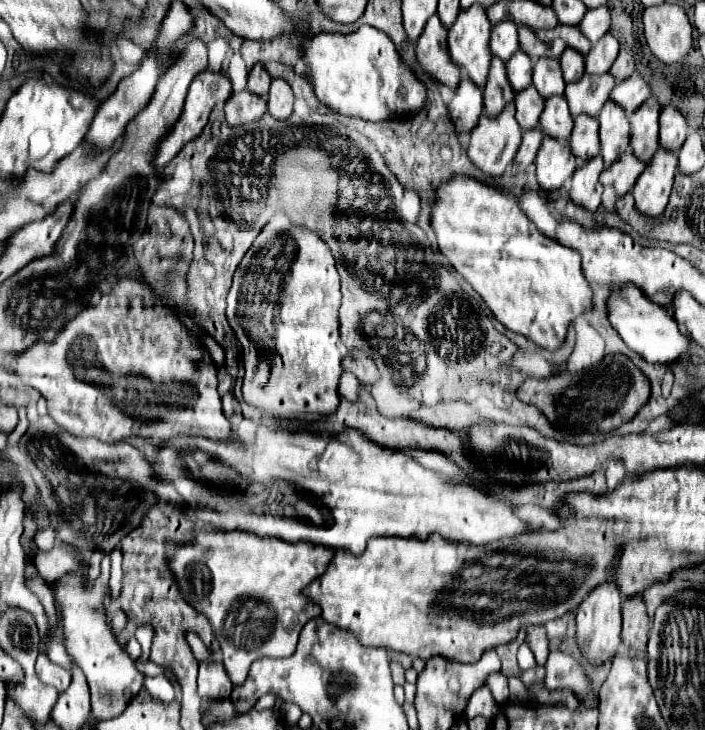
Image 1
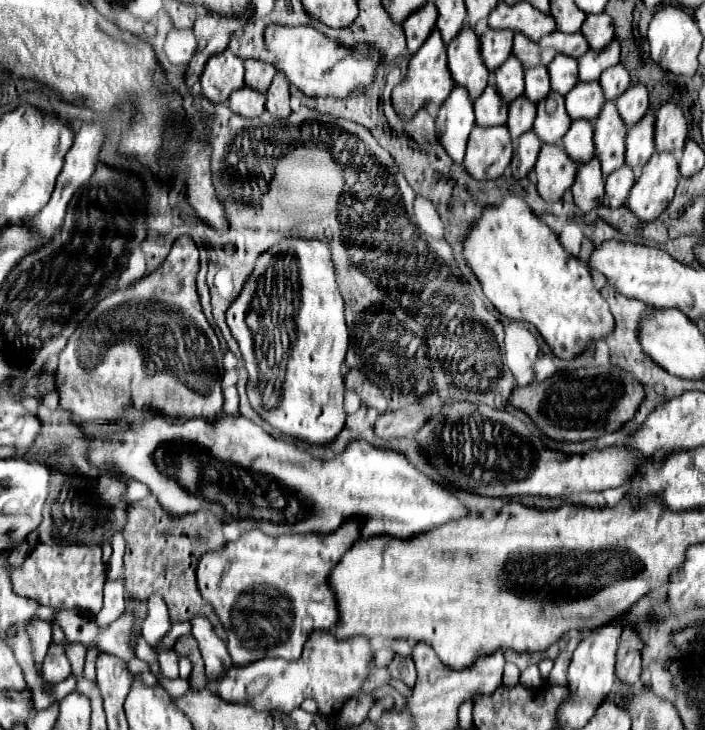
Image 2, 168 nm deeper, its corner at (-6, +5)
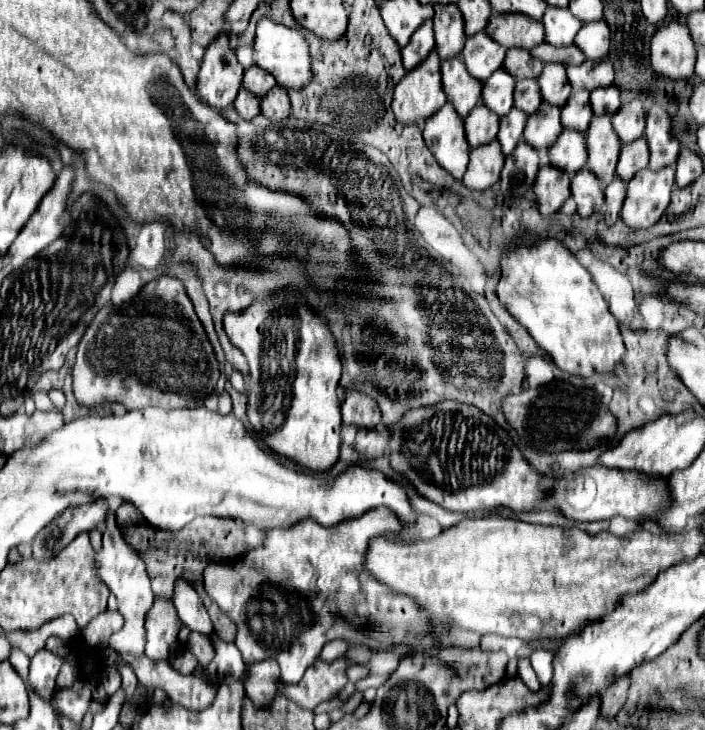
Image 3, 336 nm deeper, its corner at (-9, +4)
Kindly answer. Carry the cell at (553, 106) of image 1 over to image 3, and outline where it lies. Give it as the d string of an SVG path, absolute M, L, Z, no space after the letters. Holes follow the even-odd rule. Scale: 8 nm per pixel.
M546 102L540 104L540 108L532 116L528 116L524 128L524 142L536 150L550 146L550 142L554 142L554 138L558 138L558 134L562 132L558 114L560 110L556 106L546 106Z

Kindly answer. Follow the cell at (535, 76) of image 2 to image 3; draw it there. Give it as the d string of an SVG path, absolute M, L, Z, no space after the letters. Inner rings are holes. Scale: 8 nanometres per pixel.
M516 82L514 88L514 108L534 114L538 106L542 104L542 98L538 98L538 82Z

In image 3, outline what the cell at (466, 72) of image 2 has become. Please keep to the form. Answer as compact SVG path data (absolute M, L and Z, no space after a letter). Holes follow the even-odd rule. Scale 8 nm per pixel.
M450 58L450 62L442 62L442 90L456 114L466 118L466 114L478 104L478 90L482 90L482 84L466 74L462 58Z

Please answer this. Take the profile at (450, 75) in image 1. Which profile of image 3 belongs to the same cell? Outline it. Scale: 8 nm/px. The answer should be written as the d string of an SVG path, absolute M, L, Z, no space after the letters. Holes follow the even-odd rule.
M430 52L430 56L410 70L394 90L392 110L396 120L402 124L420 124L422 120L436 114L444 104L446 96L442 94L442 78L440 78L440 58Z

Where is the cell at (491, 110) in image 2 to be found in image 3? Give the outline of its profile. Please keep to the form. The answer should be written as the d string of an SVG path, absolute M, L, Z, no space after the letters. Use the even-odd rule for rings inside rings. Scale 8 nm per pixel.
M474 106L472 112L464 118L464 134L470 148L484 146L496 138L498 118L494 118L486 106Z

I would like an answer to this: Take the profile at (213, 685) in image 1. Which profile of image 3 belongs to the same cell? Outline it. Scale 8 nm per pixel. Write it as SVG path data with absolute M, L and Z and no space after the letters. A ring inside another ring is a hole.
M178 580L176 582L172 602L174 602L176 610L178 610L180 620L192 632L200 632L204 636L210 636L212 634L212 622L208 618L208 612L204 608L200 596L196 594L196 590L188 582L184 582L184 580Z

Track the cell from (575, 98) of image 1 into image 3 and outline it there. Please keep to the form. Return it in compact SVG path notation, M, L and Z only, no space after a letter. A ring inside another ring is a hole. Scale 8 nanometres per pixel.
M578 90L578 94L570 94L566 106L562 106L562 114L560 114L560 122L562 128L566 130L576 130L580 134L586 132L586 126L592 120L592 110L590 110L590 102L588 102L590 92L588 90Z

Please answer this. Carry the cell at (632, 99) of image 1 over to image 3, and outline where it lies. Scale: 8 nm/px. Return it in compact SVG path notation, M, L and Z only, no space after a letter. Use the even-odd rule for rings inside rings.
M616 112L612 116L612 128L618 134L622 144L630 144L644 134L644 114L632 114L632 112Z

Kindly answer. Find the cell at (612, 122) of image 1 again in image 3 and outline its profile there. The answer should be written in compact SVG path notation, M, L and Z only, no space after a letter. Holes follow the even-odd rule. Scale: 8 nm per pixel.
M592 118L586 130L586 146L588 146L586 168L602 184L610 184L616 176L614 170L620 154L620 142L618 136L614 136L610 118Z

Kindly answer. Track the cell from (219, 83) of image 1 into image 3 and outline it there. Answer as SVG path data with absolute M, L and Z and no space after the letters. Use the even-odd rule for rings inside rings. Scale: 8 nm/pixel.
M220 32L214 42L206 48L200 72L196 78L196 90L200 100L224 100L228 108L240 86L244 68L238 64L234 50L228 46L228 36Z

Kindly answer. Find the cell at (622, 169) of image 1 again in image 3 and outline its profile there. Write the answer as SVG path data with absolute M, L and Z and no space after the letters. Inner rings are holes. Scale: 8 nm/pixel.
M614 178L606 190L604 190L604 198L606 198L606 224L612 226L618 220L618 210L622 208L622 198L626 196L626 182L620 182L620 178Z

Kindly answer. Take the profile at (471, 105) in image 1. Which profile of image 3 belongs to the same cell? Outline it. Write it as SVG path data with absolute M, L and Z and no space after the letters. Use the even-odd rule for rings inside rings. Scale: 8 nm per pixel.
M442 106L434 116L426 120L422 136L436 162L456 180L462 180L468 166L470 146L466 146L462 120L458 114L454 114L450 106Z

